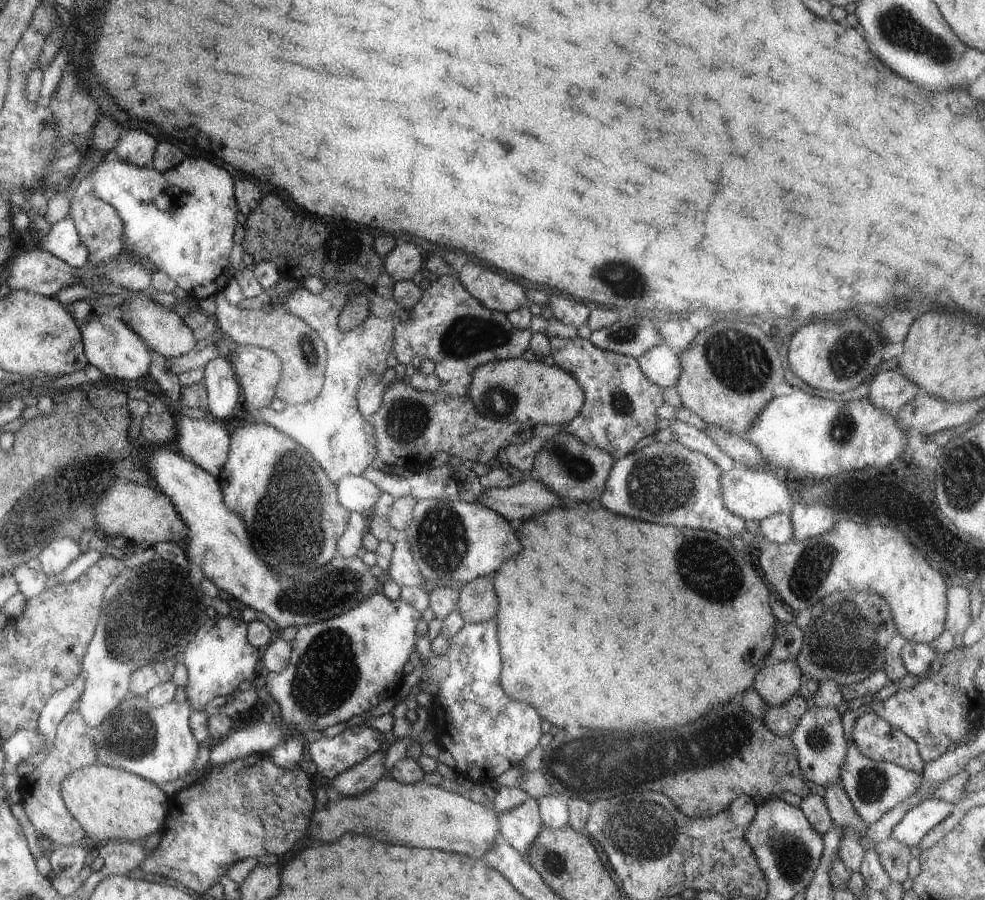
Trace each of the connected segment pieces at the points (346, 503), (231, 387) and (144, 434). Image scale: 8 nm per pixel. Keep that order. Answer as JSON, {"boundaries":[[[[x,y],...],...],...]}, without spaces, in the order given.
{"boundaries":[[[[361,475],[342,476],[335,484],[337,502],[349,512],[369,515],[382,493],[375,483]]],[[[219,353],[216,357],[211,358],[205,365],[202,384],[205,388],[207,396],[207,411],[208,414],[217,420],[227,421],[230,416],[230,412],[235,406],[237,394],[239,394],[239,385],[236,381],[233,369],[230,362],[227,359],[219,357]]],[[[163,400],[151,402],[139,422],[139,436],[152,445],[170,445],[175,438],[175,418]]]]}

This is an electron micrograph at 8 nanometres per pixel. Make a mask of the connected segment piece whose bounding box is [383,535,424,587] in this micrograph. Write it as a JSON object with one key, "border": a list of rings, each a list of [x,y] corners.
{"border":[[[403,535],[392,544],[390,563],[383,578],[395,582],[399,587],[419,585],[424,580],[417,564],[413,562],[409,543]]]}

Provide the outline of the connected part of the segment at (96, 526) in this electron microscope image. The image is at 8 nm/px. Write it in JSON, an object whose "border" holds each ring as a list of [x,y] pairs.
{"border":[[[115,480],[107,484],[107,492],[103,492],[93,504],[93,530],[97,537],[123,538],[127,543],[154,546],[161,542],[184,544],[185,524],[179,520],[177,512],[169,504],[169,500],[157,492],[154,486],[146,486],[130,480]]]}

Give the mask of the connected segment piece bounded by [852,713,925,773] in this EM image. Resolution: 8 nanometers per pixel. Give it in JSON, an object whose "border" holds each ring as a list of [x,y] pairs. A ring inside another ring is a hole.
{"border":[[[863,714],[853,726],[852,736],[857,750],[865,758],[886,761],[921,773],[925,763],[921,761],[913,740],[890,728],[879,716]]]}

